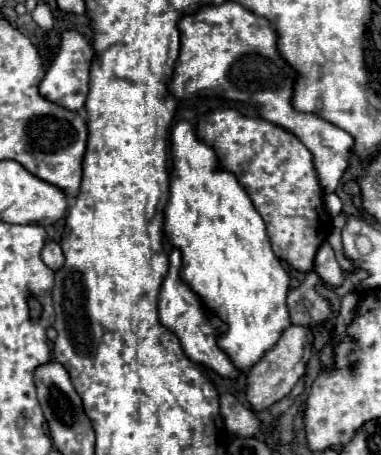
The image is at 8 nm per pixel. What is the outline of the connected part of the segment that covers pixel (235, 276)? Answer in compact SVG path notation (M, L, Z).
M178 122L172 130L172 164L170 198L164 208L164 234L168 242L182 254L182 280L190 284L208 310L218 314L228 324L228 332L218 340L220 348L230 356L236 368L248 372L260 360L260 356L264 356L264 352L276 344L280 332L290 326L286 308L290 278L272 252L266 224L256 212L250 196L238 178L220 166L216 152L196 136L188 122Z

